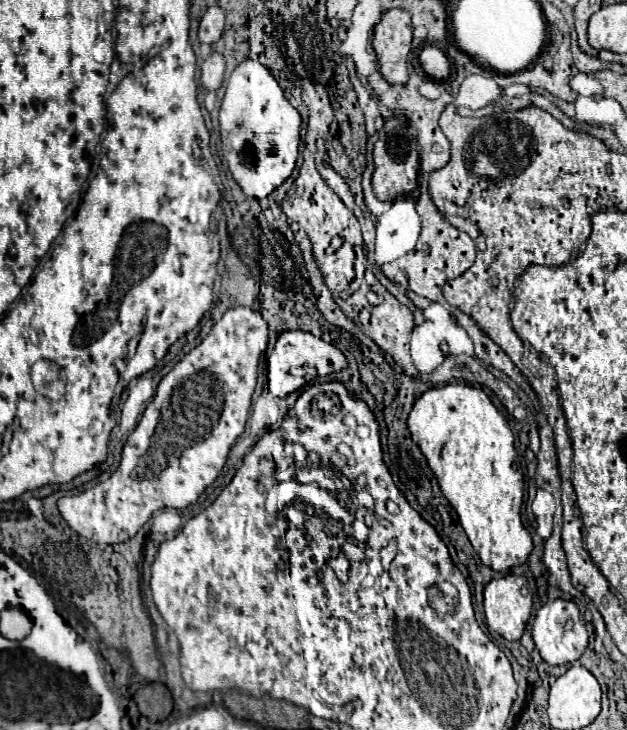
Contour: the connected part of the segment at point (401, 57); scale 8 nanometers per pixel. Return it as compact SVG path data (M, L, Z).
M388 9L374 29L372 45L380 73L390 85L408 81L408 53L412 49L412 21L404 9Z

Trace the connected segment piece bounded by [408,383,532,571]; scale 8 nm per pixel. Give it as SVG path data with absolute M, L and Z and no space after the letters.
M456 383L456 385L428 389L414 403L408 415L408 429L412 433L414 443L418 443L420 451L424 453L432 473L436 475L444 497L458 513L458 519L474 551L480 555L480 561L492 567L494 571L504 571L526 563L532 551L532 537L522 527L522 519L520 519L524 481L522 481L522 471L512 467L516 461L516 449L514 449L514 435L510 431L506 415L494 407L490 397L480 387Z

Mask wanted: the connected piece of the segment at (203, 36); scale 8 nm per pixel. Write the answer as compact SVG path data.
M218 5L208 7L208 11L204 13L204 17L200 21L198 39L202 43L210 43L210 45L216 43L222 37L222 33L224 33L224 21L226 21L226 17L224 17L224 9L222 7L218 7Z

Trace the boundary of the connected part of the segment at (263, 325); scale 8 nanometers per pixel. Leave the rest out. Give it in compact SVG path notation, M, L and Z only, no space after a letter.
M250 307L228 309L222 315L222 319L214 323L208 337L198 347L194 347L160 381L154 399L150 401L140 423L128 437L124 445L122 463L112 473L112 477L84 491L78 497L70 497L70 499L62 497L58 501L58 511L68 521L68 525L86 539L92 539L96 543L116 545L126 537L126 533L132 539L156 509L164 509L164 507L184 509L196 503L202 491L214 483L214 479L218 477L218 473L226 463L232 445L246 429L250 399L256 389L258 361L264 355L266 347L268 347L268 323L264 321L264 317Z

